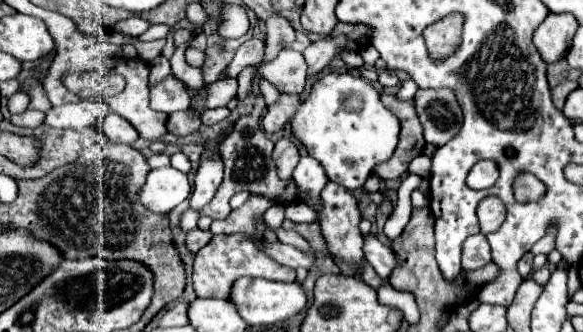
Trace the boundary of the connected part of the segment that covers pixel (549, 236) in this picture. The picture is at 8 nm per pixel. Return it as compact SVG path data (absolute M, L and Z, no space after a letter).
M551 224L541 240L539 240L531 249L533 255L537 254L549 254L552 250L555 249L555 236L557 233L556 226Z

